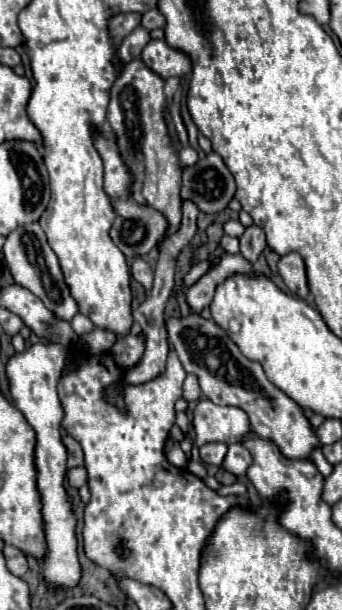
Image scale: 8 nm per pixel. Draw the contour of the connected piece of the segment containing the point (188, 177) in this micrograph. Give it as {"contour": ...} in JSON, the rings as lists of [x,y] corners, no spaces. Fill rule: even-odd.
{"contour":[[[209,153],[193,167],[185,167],[181,197],[191,199],[201,211],[223,211],[235,195],[235,181],[217,153]]]}

